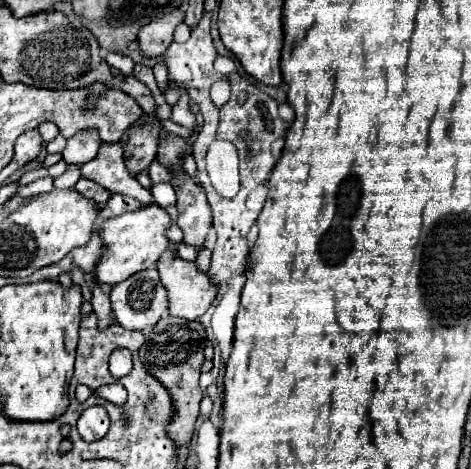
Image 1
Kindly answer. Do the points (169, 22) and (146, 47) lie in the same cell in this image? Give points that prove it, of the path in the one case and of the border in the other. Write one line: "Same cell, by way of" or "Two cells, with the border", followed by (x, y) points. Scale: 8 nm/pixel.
Same cell, by way of (153, 34)

